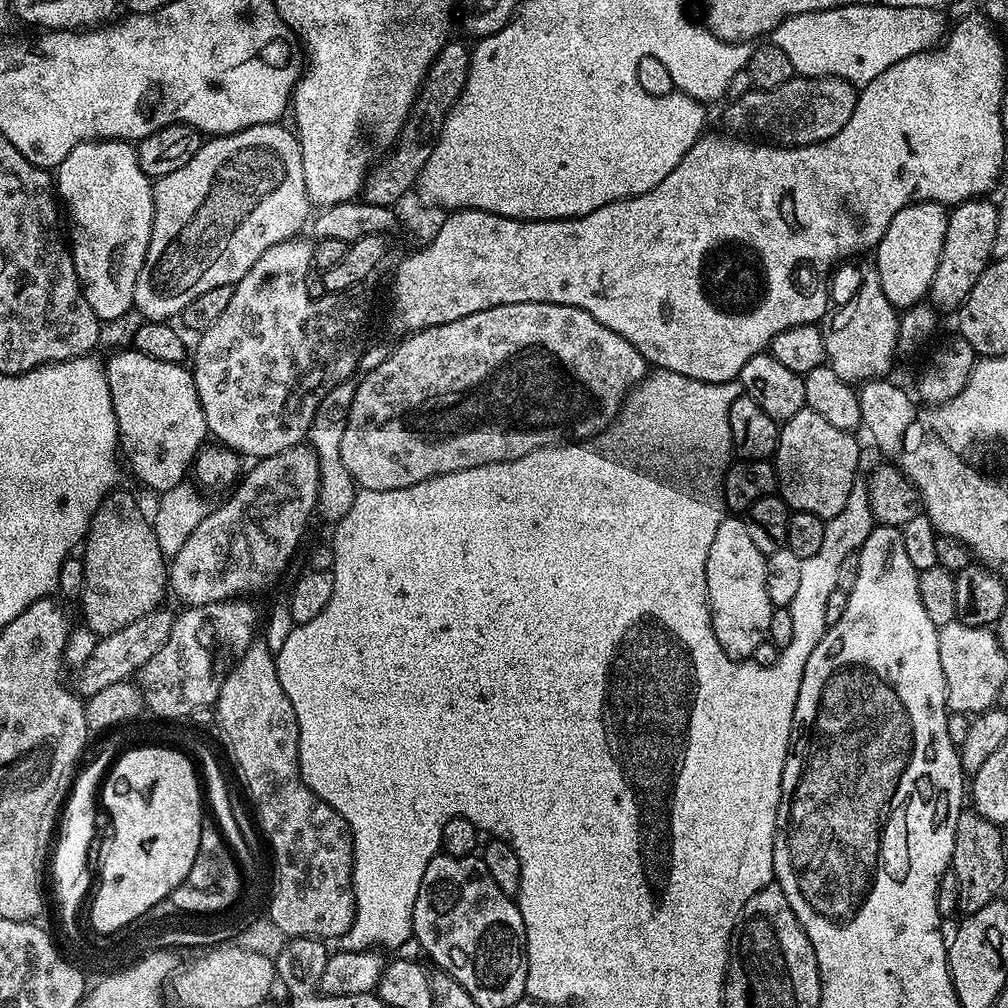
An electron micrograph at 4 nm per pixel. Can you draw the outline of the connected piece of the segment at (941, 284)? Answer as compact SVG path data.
M988 198L964 200L949 211L946 222L946 242L942 242L942 258L938 262L938 270L934 270L934 282L930 289L931 303L937 309L959 309L964 299L967 298L968 292L974 290L974 282L978 282L978 278L986 271L993 259L994 234L998 234L998 207L990 201L991 199Z

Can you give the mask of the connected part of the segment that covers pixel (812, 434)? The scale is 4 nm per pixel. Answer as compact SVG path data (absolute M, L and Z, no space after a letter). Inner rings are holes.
M808 407L794 414L794 418L783 421L774 463L778 494L792 512L818 514L828 521L846 506L846 498L850 498L850 490L858 482L856 472L861 471L862 445L856 438L851 432L830 426L822 414L814 414Z

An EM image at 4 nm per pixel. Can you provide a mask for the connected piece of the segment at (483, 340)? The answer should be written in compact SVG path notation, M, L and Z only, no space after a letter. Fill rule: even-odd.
M546 302L503 304L490 310L478 310L474 314L466 314L466 318L423 328L421 332L405 335L403 339L400 345L395 345L391 349L389 356L380 366L359 377L353 401L350 402L346 428L342 433L342 465L346 466L354 484L366 492L389 492L409 488L442 474L465 472L467 468L474 466L517 460L534 450L546 448L557 442L575 442L597 436L620 415L620 405L623 404L626 393L635 388L650 371L648 361L633 344L626 342L626 338L614 334L614 330L602 326L602 322L586 314L586 310Z

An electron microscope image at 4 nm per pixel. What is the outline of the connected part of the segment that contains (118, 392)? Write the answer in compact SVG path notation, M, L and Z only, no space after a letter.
M116 350L113 352L116 352L116 353L114 353L113 356L109 358L109 360L106 360L106 363L104 364L104 373L106 374L106 378L108 379L108 385L110 386L110 398L114 402L114 418L118 422L118 434L120 435L120 439L118 441L118 452L119 452L119 455L122 457L123 463L126 465L126 468L127 468L126 463L128 463L129 470L132 471L133 474L136 475L137 478L140 479L141 482L145 484L146 487L153 488L154 490L153 493L156 493L156 494L165 492L166 490L170 490L174 486L178 486L179 484L185 483L186 477L184 477L184 475L186 475L187 472L189 475L190 469L196 463L197 454L200 453L201 448L205 447L206 441L209 439L209 436L210 436L208 428L207 428L206 418L204 417L204 414L203 414L202 402L199 401L198 390L195 388L195 378L192 377L191 371L189 371L189 369L185 367L184 364L175 364L174 362L158 362L158 358L150 358L150 354L142 354L141 352L138 352L135 350Z

